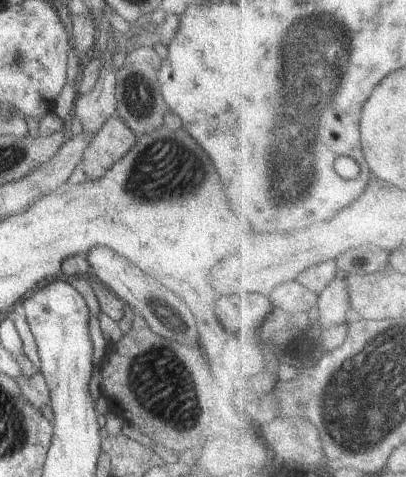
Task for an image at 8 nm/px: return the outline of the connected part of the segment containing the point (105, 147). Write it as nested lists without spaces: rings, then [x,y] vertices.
[[[118,115],[108,118],[92,135],[90,145],[83,155],[82,169],[92,181],[103,175],[132,149],[138,136]]]

